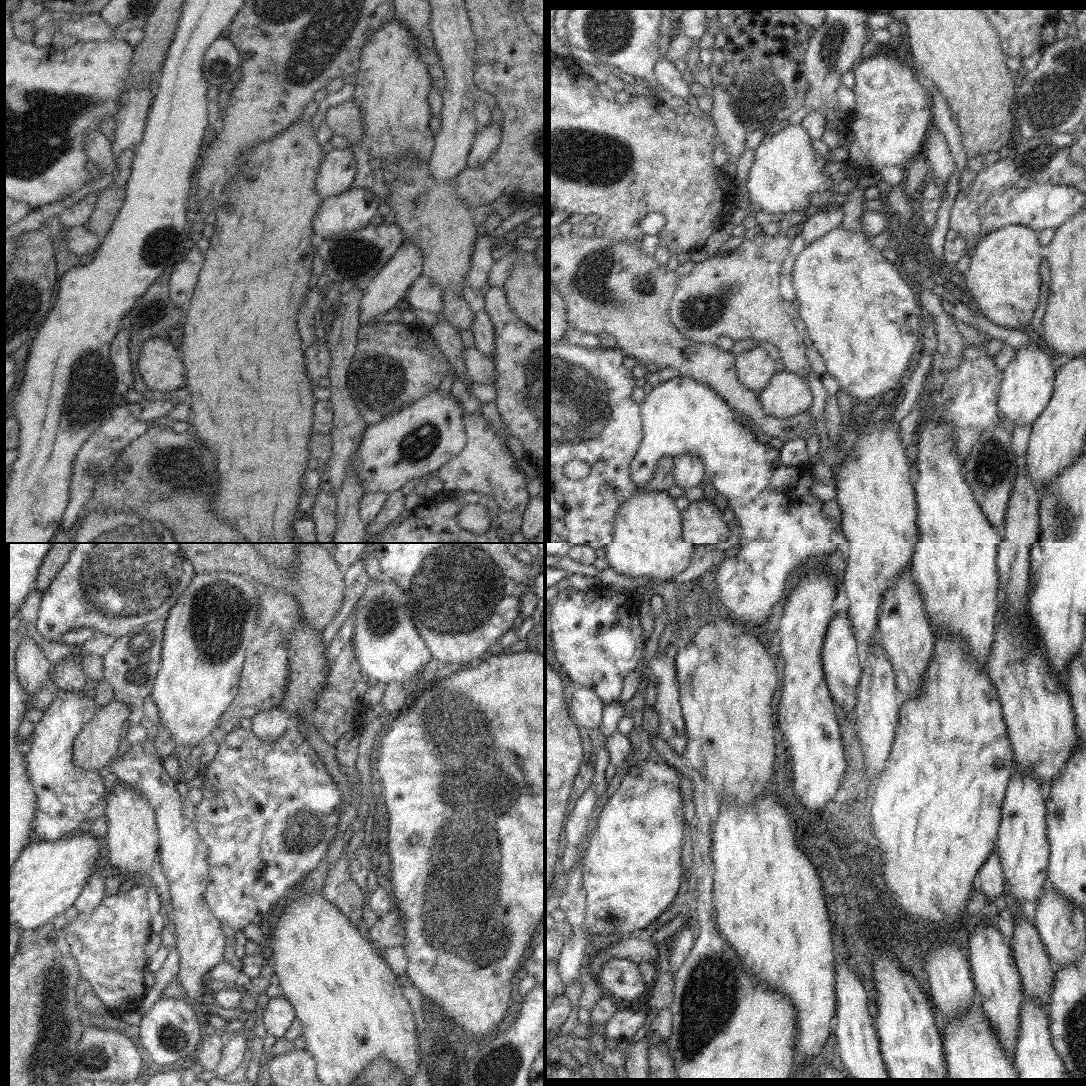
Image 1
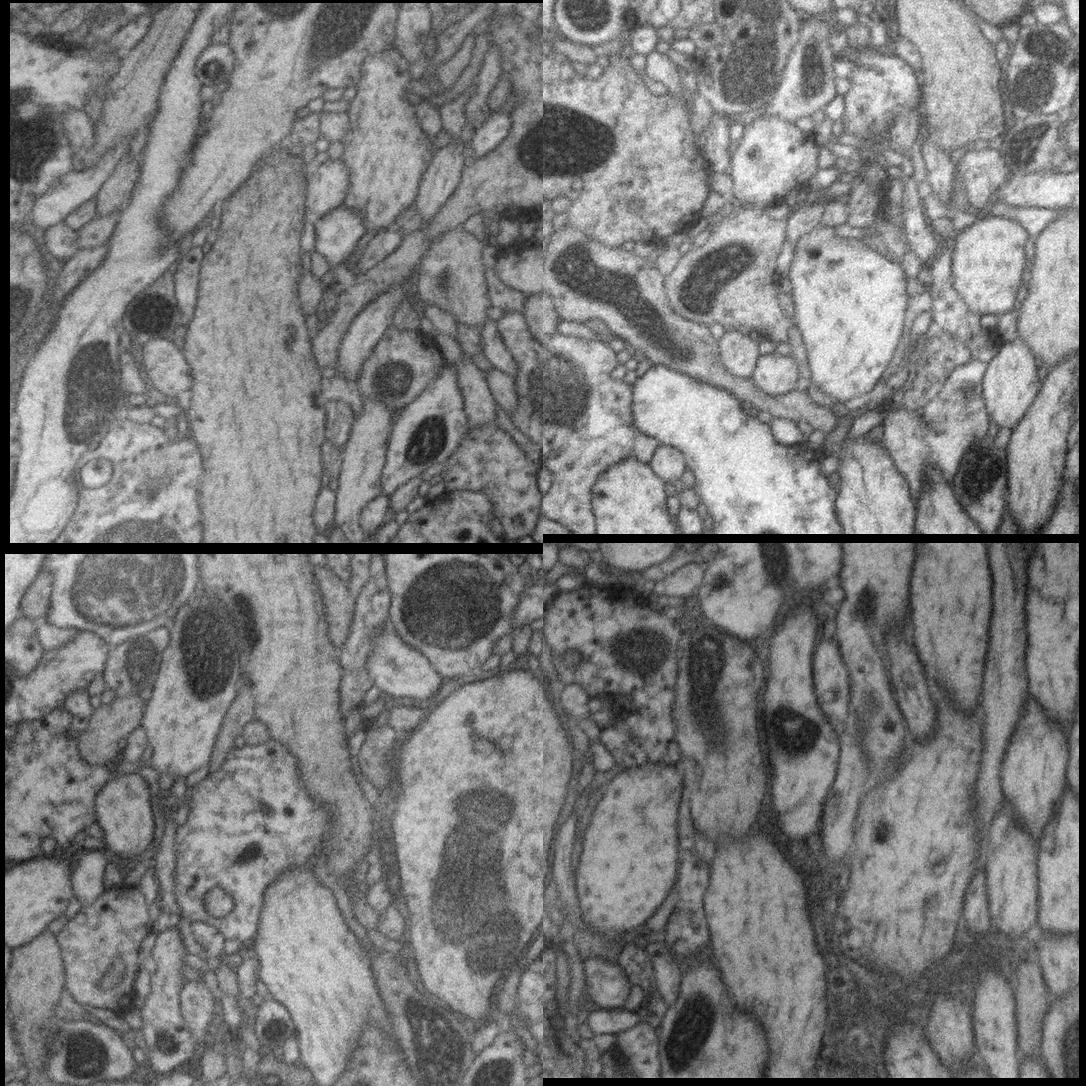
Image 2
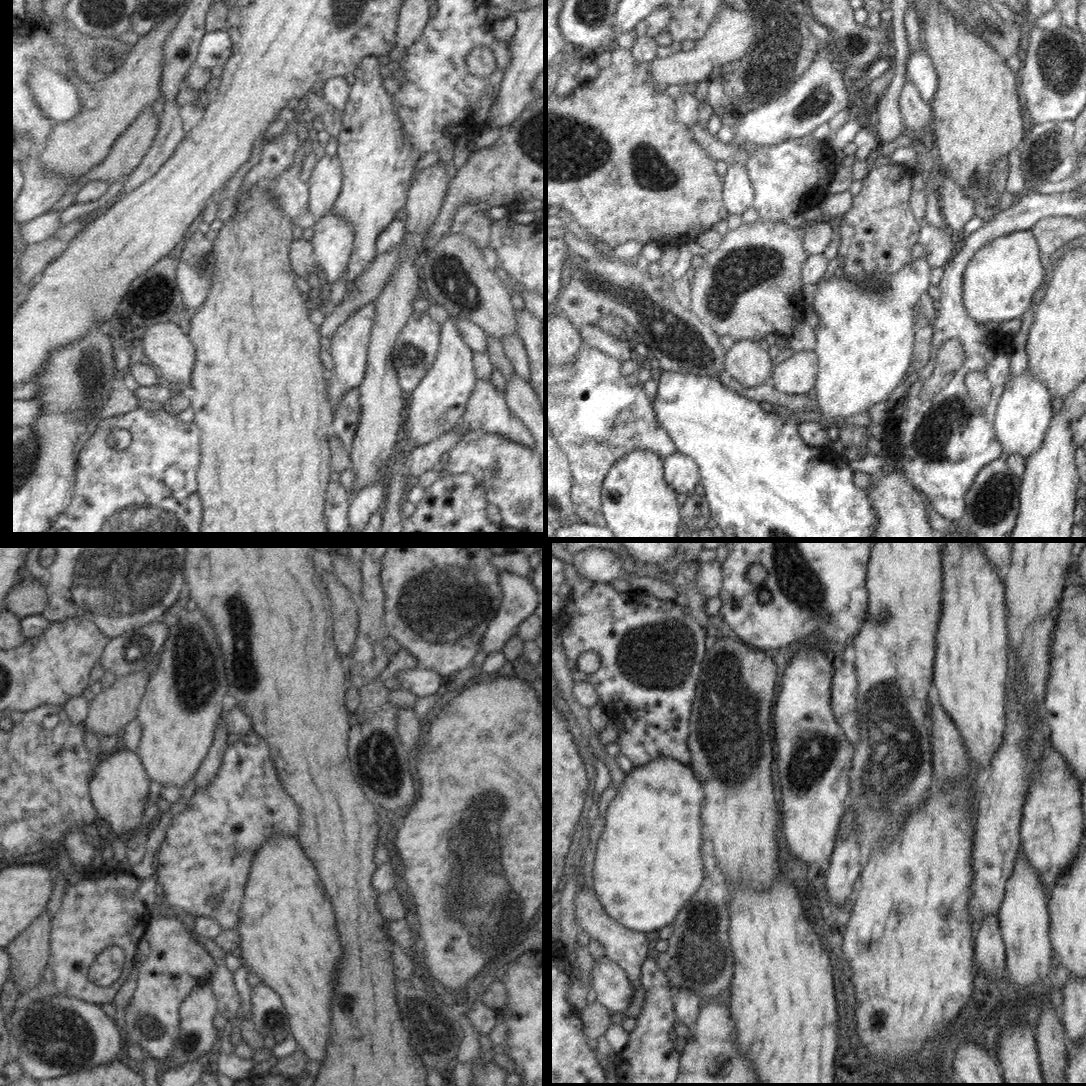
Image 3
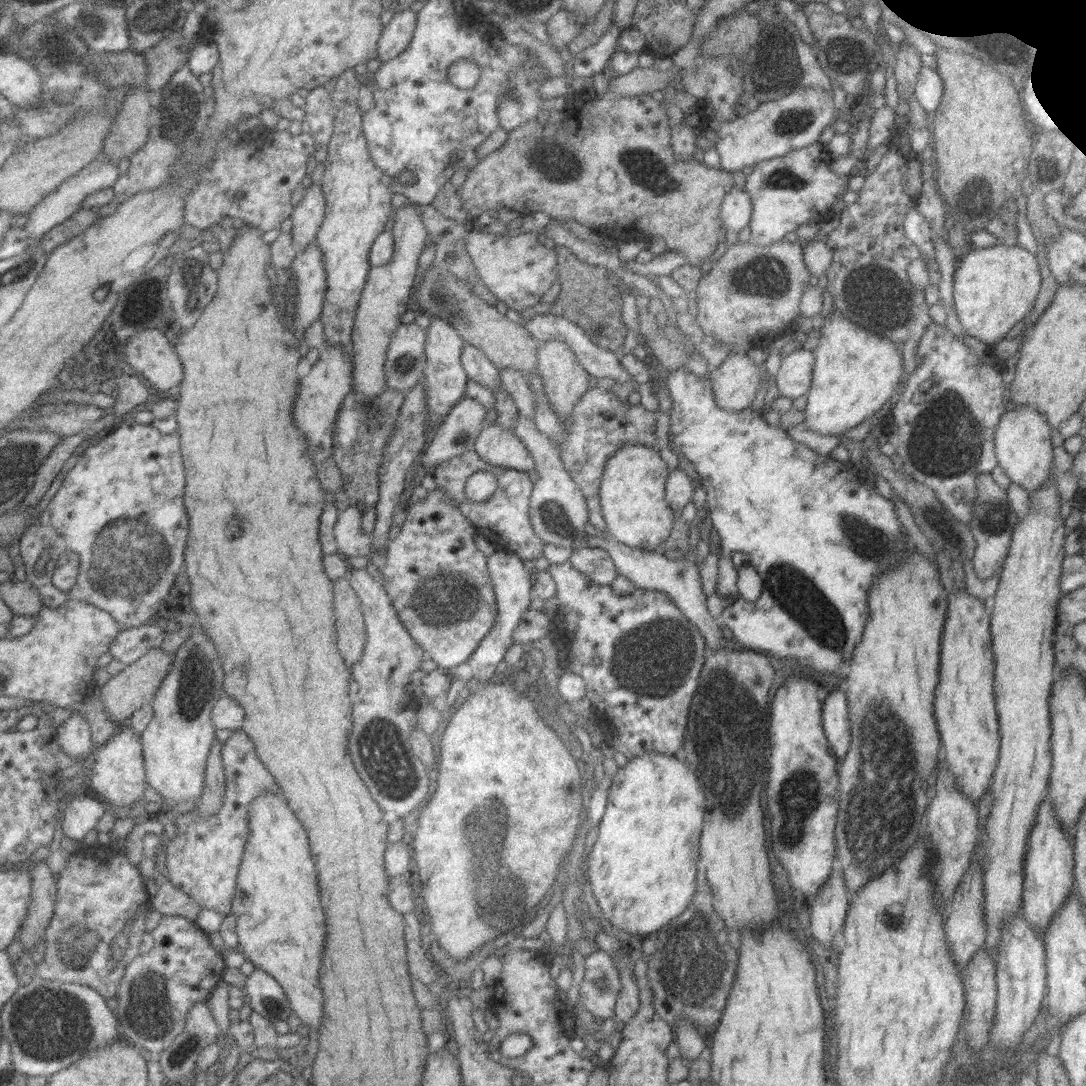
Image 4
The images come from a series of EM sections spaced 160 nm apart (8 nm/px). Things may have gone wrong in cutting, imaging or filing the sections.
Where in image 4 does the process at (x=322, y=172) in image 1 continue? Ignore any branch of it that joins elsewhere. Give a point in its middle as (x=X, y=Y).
(x=307, y=218)

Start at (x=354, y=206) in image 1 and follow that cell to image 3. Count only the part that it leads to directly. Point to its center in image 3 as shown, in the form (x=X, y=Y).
(x=333, y=240)

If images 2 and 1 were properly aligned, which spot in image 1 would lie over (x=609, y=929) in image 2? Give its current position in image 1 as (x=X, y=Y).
(x=619, y=929)

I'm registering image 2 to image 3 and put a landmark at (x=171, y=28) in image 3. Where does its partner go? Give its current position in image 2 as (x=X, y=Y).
(x=168, y=42)

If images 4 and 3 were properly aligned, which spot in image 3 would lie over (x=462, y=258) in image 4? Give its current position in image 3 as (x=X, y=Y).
(x=475, y=246)

